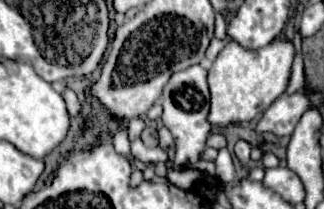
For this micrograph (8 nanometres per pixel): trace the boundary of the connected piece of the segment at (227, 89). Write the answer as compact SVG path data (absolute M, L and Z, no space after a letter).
M276 39L266 49L258 51L246 51L238 43L230 41L208 69L210 125L212 127L240 125L252 121L258 113L266 111L286 91L292 59L294 59L294 47L286 39Z

